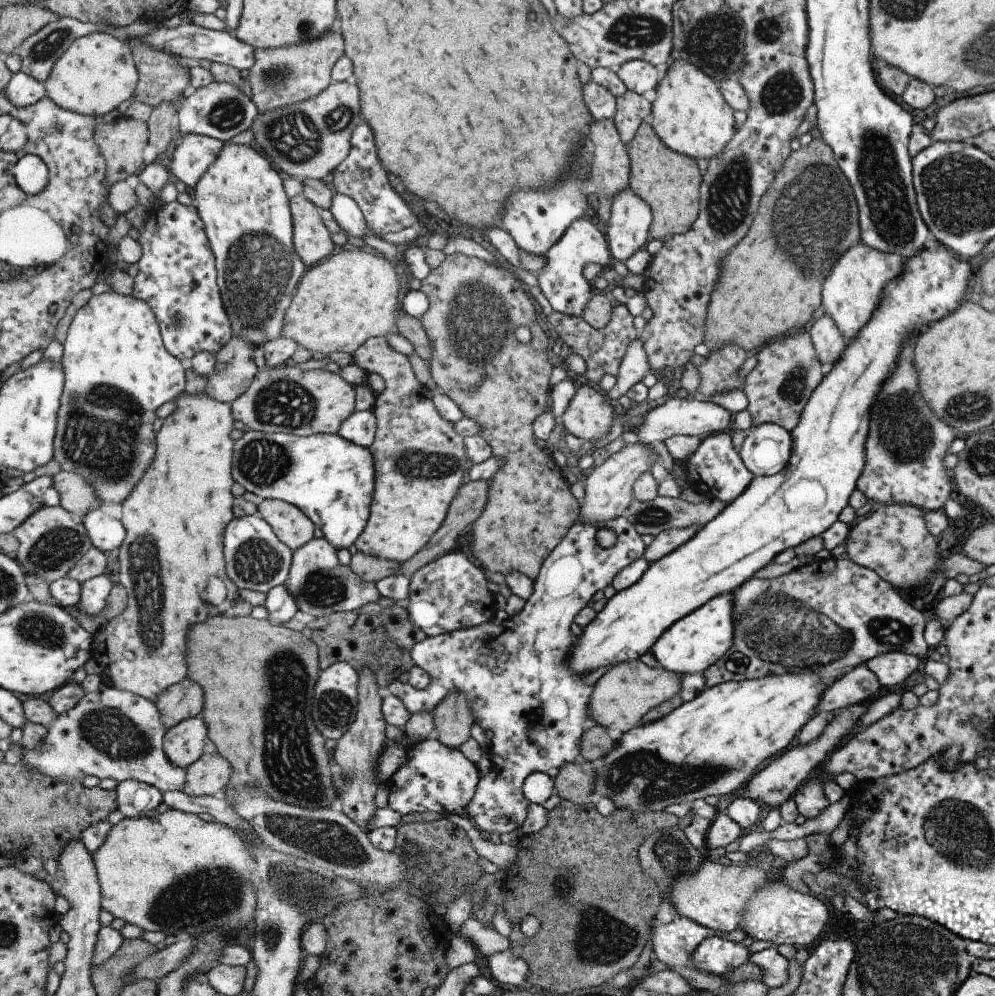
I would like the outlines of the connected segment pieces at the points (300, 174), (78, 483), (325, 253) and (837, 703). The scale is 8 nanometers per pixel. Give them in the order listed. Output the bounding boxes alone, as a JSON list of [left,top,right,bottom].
[[250,82,363,180],[53,471,97,512],[291,195,338,268],[813,662,879,715]]

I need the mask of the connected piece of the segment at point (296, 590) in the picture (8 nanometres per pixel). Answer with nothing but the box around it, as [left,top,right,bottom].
[285,537,383,619]

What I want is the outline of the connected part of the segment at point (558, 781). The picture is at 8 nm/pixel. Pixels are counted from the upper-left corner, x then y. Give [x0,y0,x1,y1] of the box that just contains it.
[553,760,593,805]

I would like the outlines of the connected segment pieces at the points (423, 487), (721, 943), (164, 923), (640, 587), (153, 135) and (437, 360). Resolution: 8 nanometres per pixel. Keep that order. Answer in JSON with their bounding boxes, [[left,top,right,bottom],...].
[[313,337,471,564],[691,936,751,975],[92,808,262,940],[569,243,976,673],[147,101,178,153],[420,253,581,581]]

